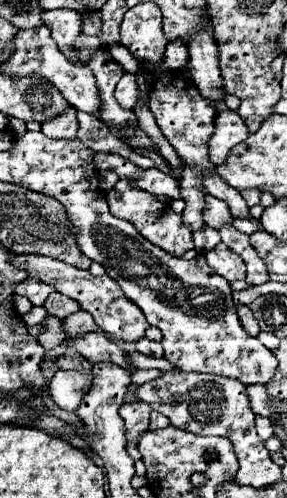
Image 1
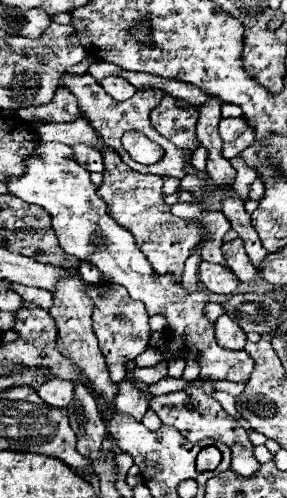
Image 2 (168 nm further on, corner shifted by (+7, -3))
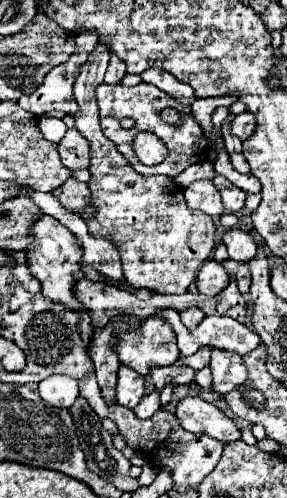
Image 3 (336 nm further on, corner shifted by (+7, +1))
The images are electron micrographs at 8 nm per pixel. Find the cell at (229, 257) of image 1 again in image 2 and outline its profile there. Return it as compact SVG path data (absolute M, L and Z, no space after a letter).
M202 261L200 263L200 269L198 269L198 279L202 281L202 285L212 291L212 293L222 293L222 295L232 295L236 291L236 287L240 285L238 277L222 267L222 265L214 265L214 263L206 263Z

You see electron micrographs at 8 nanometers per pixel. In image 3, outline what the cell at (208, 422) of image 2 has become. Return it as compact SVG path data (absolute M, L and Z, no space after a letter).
M188 395L178 401L176 417L180 425L190 433L204 433L214 439L220 439L222 443L240 439L238 425L230 417L226 417L226 413L220 411L214 403L208 403L198 395Z

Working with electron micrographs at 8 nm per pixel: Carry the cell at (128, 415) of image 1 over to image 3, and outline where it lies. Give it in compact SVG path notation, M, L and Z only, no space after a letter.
M120 365L116 401L128 409L134 409L142 397L144 397L144 377L138 375L134 369Z

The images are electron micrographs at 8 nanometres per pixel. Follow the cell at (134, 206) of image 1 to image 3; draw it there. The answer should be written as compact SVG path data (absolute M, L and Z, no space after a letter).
M98 43L88 65L84 65L74 83L74 97L80 105L74 119L76 129L90 143L92 163L88 169L92 179L88 185L92 191L92 203L98 209L94 217L86 217L86 223L94 237L112 237L122 257L124 277L132 287L146 287L154 293L184 293L196 279L200 271L198 267L210 259L214 251L216 225L210 215L192 213L184 205L182 187L178 187L170 177L144 177L136 173L118 153L116 145L104 137L98 123L94 91L104 79L108 59L108 47Z

